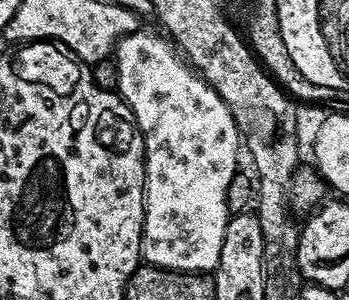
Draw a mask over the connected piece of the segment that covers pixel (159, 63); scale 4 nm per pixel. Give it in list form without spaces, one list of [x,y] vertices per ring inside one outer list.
[[[139,30],[128,34],[118,41],[113,53],[112,61],[118,67],[118,85],[116,91],[130,107],[132,120],[138,123],[137,131],[146,144],[146,181],[144,182],[144,226],[142,227],[142,260],[153,267],[166,268],[168,271],[213,273],[214,267],[220,262],[220,246],[224,242],[224,230],[228,219],[227,195],[235,183],[234,171],[238,168],[238,148],[240,152],[240,133],[230,108],[220,98],[220,94],[207,84],[189,63],[180,55],[177,47],[165,35],[157,36],[154,32]]]

